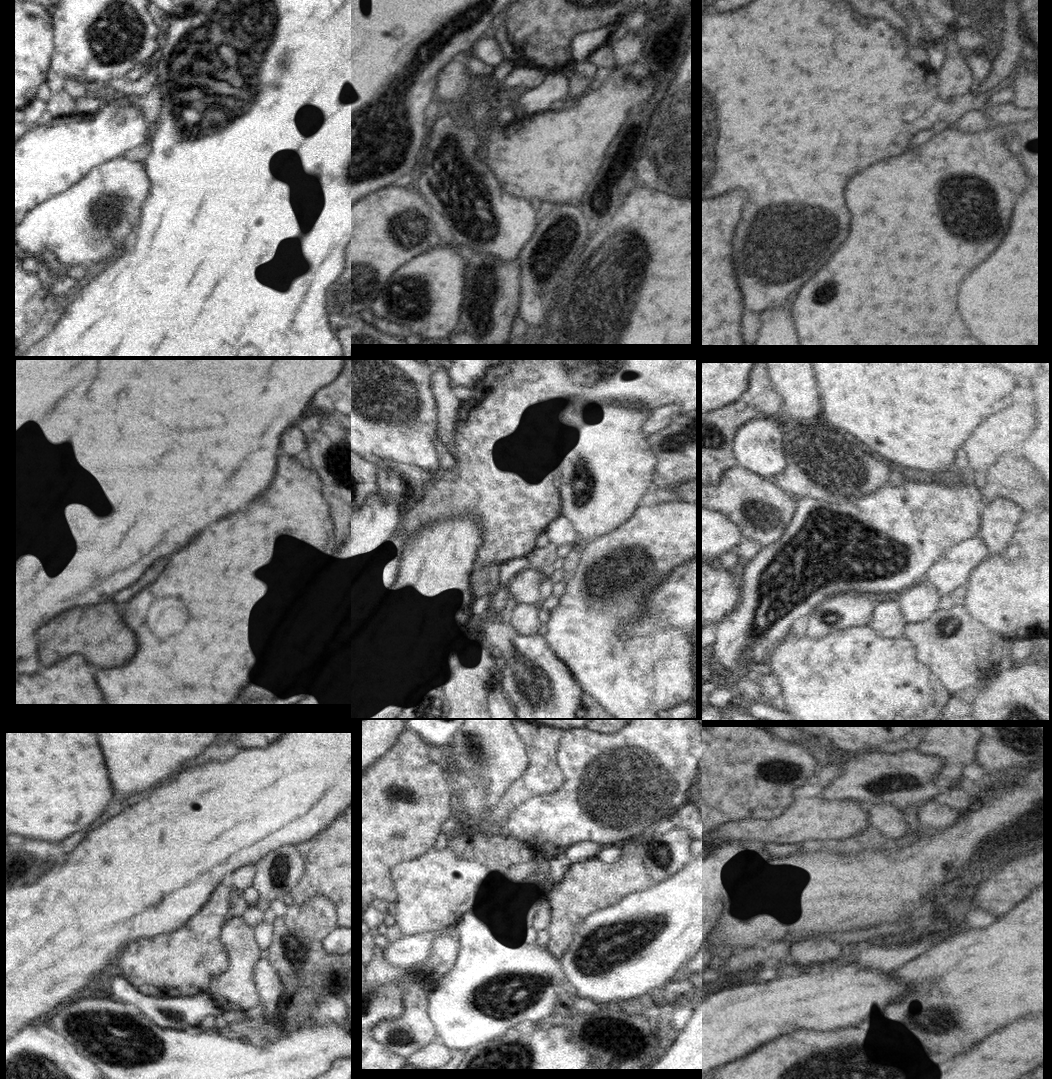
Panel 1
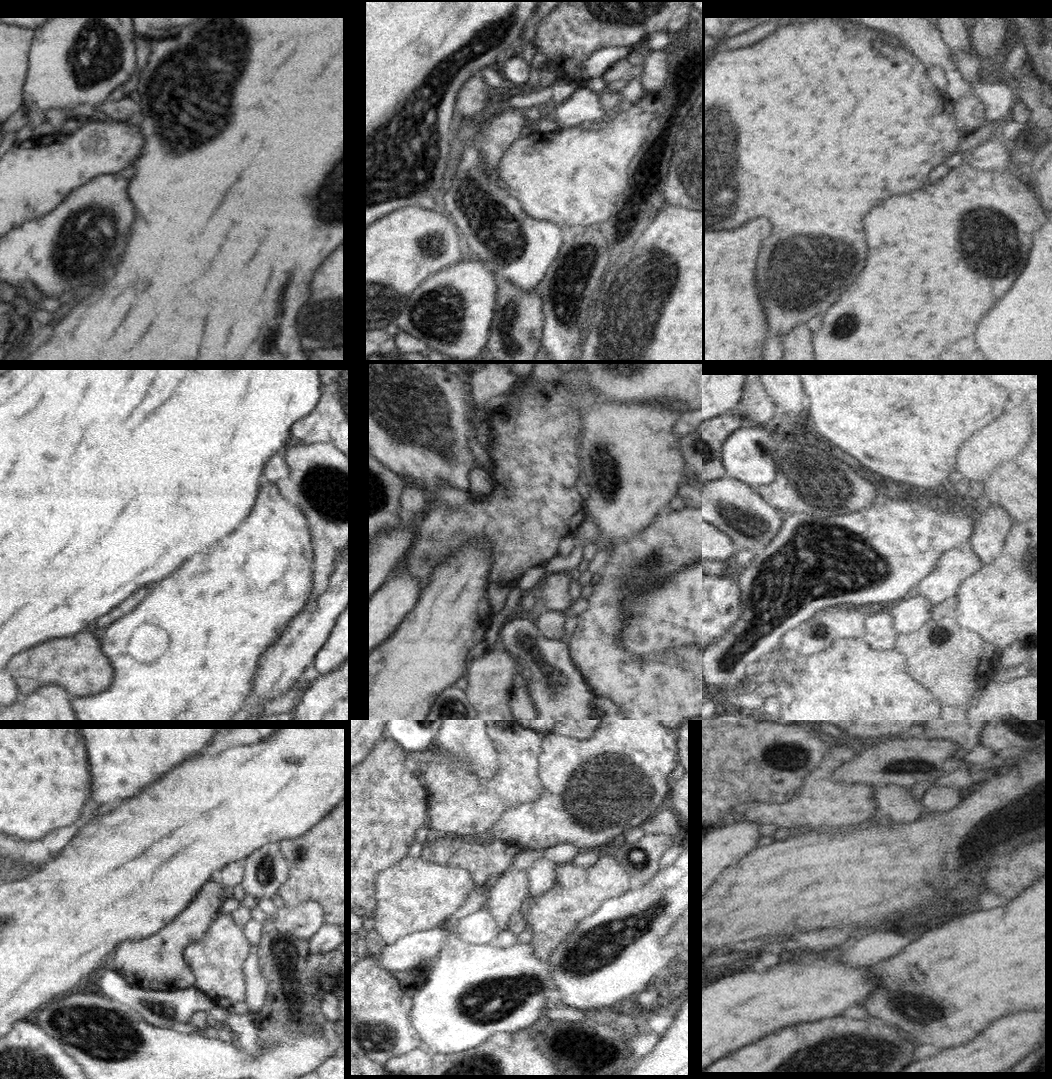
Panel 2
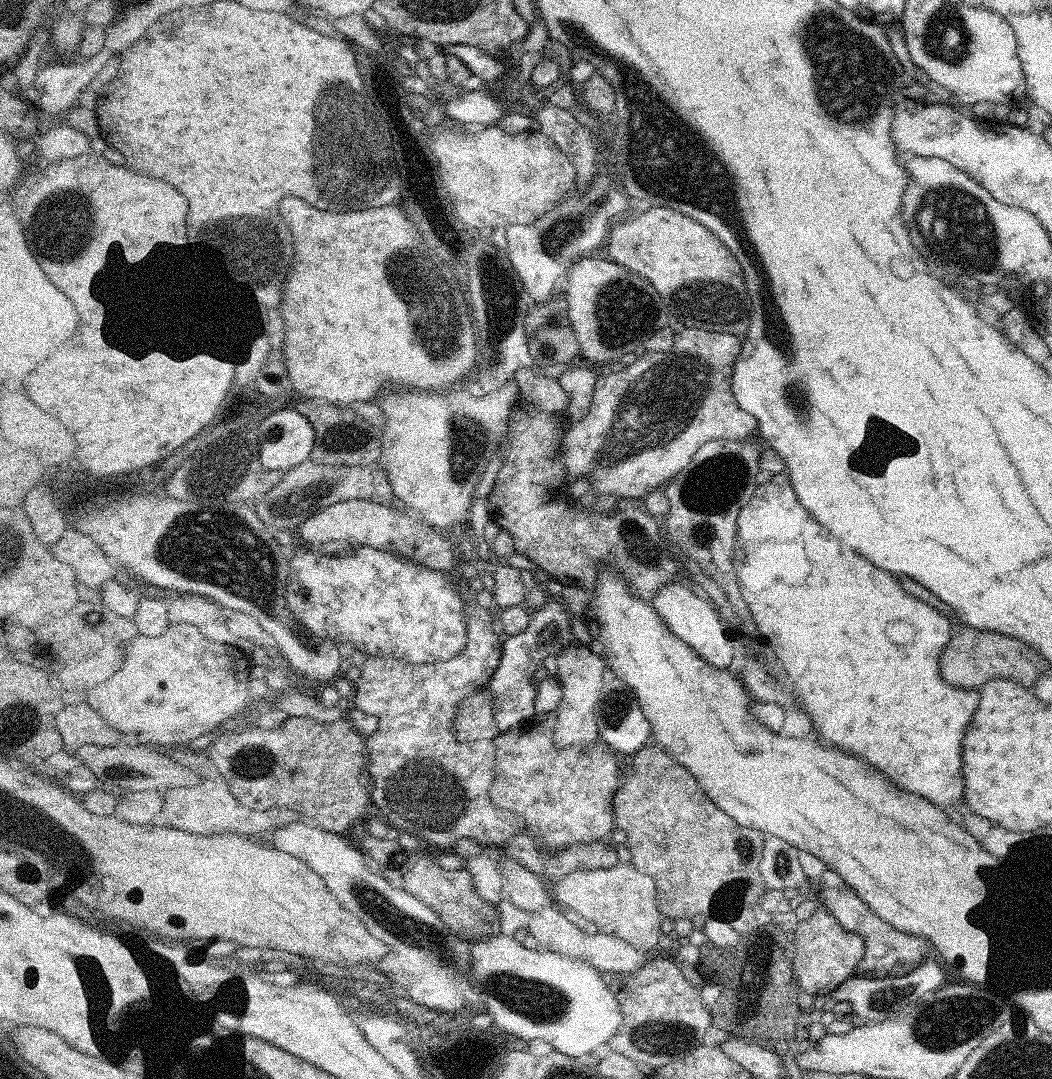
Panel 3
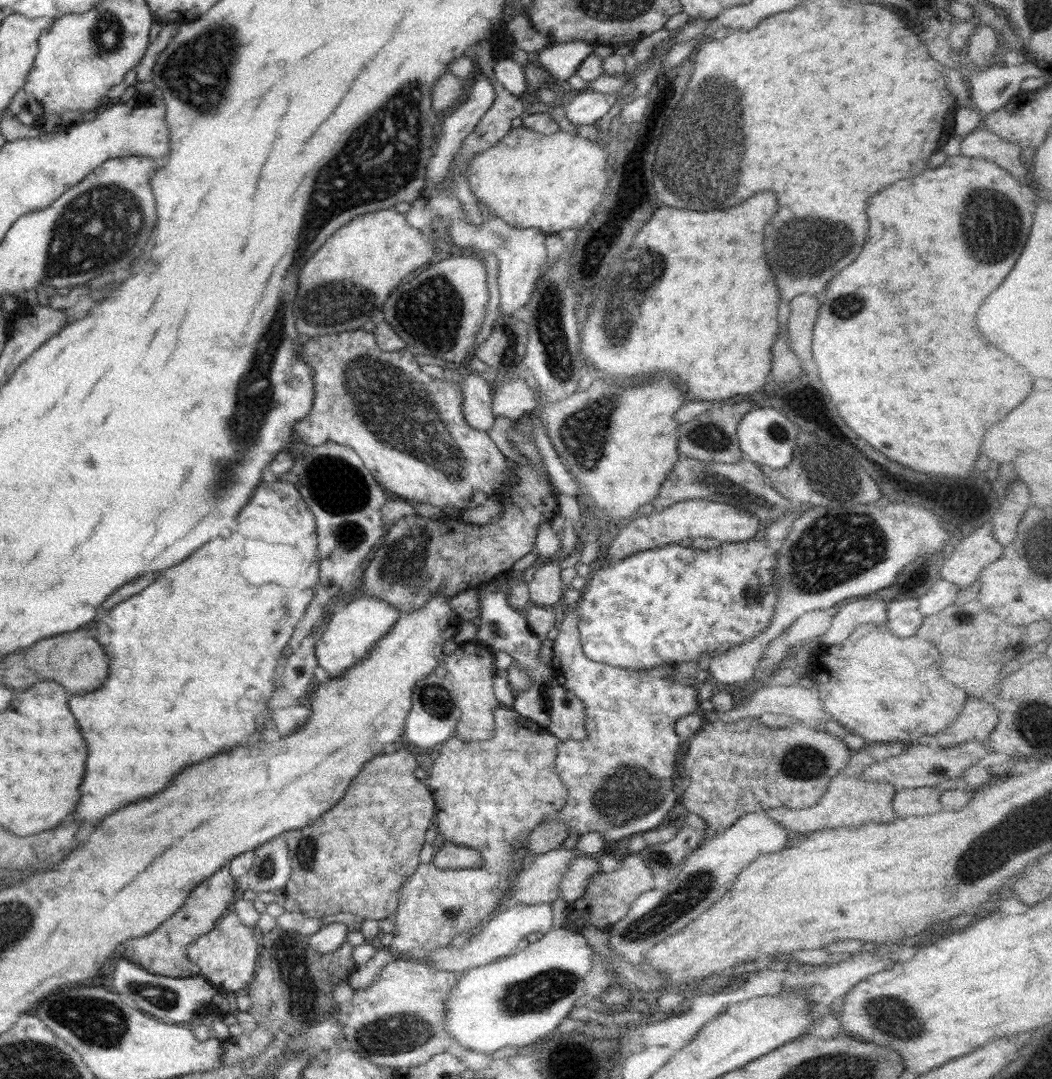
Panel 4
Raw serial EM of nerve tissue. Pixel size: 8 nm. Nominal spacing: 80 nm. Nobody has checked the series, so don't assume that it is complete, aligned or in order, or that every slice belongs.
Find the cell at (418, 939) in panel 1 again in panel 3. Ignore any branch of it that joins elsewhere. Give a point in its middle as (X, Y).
(552, 932)

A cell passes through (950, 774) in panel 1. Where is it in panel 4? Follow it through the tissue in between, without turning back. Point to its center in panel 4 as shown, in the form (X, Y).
(978, 719)

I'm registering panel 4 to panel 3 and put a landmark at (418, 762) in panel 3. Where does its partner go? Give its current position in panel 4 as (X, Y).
(633, 762)

